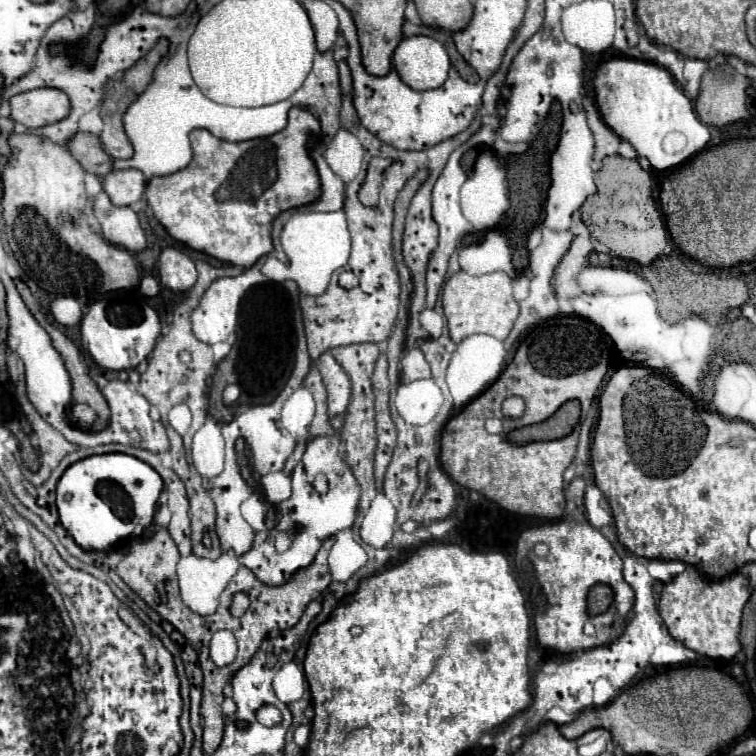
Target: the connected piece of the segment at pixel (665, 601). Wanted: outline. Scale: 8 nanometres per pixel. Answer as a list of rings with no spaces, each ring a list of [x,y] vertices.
[[[687,565],[687,569],[675,575],[669,583],[663,585],[659,597],[659,613],[665,621],[671,637],[681,641],[687,649],[707,655],[711,659],[733,659],[739,645],[739,629],[741,629],[741,613],[745,607],[745,577],[741,573],[733,573],[719,581],[705,581],[701,573]]]

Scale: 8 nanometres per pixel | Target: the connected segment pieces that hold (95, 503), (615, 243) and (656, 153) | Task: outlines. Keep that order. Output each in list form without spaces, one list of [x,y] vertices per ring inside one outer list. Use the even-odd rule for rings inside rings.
[[[107,453],[107,455],[91,455],[77,463],[73,463],[57,483],[57,509],[61,525],[69,531],[69,535],[83,547],[93,551],[111,551],[125,543],[131,537],[143,535],[145,527],[151,525],[159,493],[163,489],[163,479],[149,467],[141,463],[137,457],[123,453]]]
[[[611,155],[603,159],[601,169],[595,173],[595,183],[597,195],[589,197],[581,207],[583,223],[593,239],[605,243],[621,259],[651,265],[663,255],[667,245],[667,229],[653,199],[653,183],[649,173],[641,169],[635,159]]]
[[[625,57],[611,59],[597,69],[593,85],[605,123],[629,141],[641,157],[647,157],[651,167],[659,171],[677,167],[709,143],[707,125],[697,119],[689,97],[661,65]]]

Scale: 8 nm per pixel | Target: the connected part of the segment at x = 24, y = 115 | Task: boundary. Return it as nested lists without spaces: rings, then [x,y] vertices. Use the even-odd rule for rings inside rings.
[[[33,89],[9,99],[11,119],[27,127],[43,127],[65,119],[71,111],[69,97],[61,89]]]

